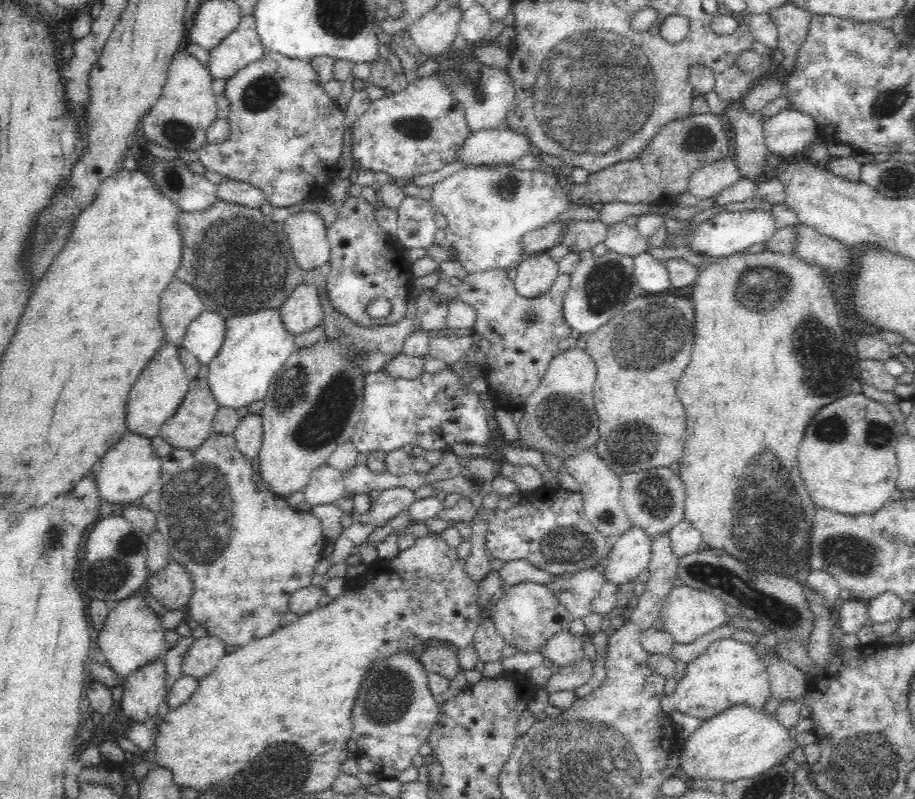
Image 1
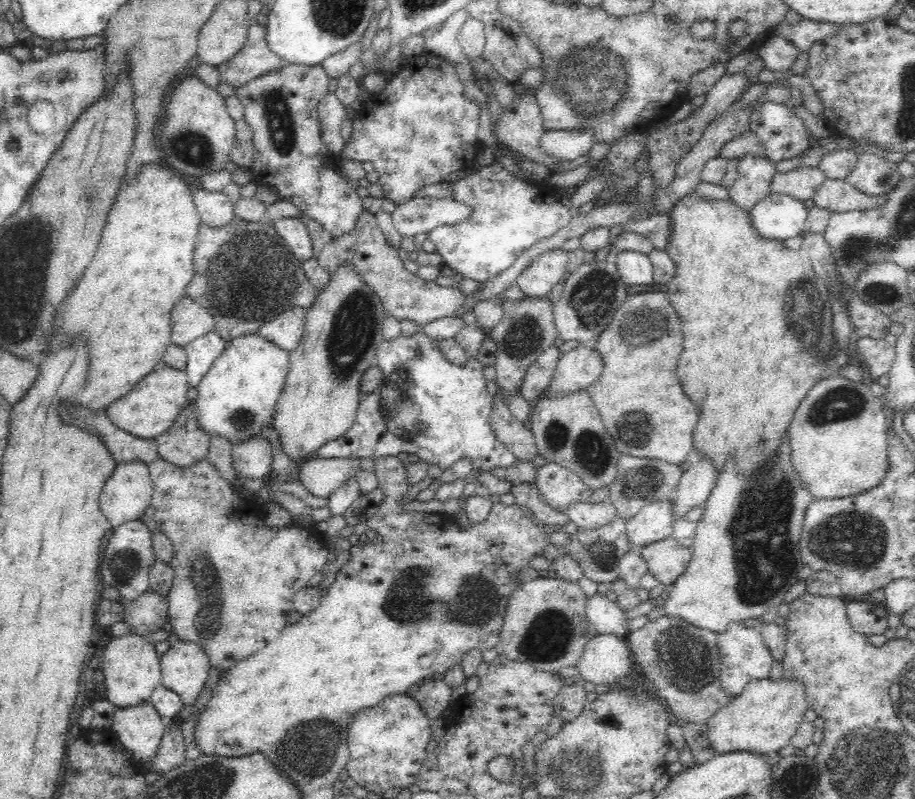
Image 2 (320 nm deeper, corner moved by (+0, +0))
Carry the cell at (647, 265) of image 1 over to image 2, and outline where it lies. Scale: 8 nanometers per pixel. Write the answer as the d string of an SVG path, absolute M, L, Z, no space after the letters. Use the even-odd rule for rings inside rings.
M636 251L613 252L611 257L620 274L620 280L629 287L653 284L653 268L648 255Z

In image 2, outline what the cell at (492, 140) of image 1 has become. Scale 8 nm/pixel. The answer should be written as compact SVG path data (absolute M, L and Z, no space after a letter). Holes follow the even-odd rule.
M570 128L570 130L549 130L540 138L541 147L550 155L561 160L574 160L586 154L595 144L591 128Z

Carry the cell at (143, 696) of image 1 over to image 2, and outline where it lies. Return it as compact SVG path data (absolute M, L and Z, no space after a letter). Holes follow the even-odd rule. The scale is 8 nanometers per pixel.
M148 700L136 706L115 709L111 727L124 749L145 766L158 752L165 728L164 719Z

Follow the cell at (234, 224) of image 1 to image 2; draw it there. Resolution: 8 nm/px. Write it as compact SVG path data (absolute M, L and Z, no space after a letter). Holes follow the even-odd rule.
M235 217L224 228L200 224L195 246L196 276L186 294L213 316L216 332L227 342L256 333L264 322L291 308L307 309L314 303L317 290L268 221L255 224Z

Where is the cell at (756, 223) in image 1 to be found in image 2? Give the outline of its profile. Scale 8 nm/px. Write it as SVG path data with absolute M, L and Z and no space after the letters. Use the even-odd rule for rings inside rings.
M774 192L749 210L750 219L762 238L784 241L803 232L808 206L790 194Z

